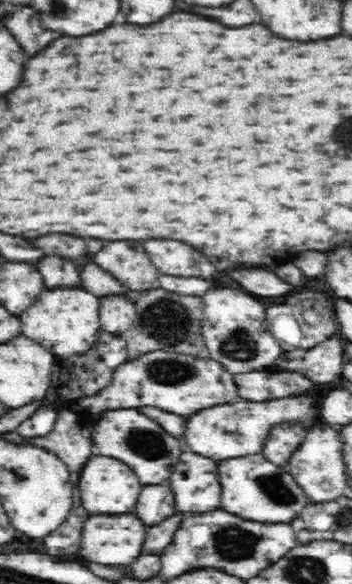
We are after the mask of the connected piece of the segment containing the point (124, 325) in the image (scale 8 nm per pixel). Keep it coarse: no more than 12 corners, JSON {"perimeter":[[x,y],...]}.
{"perimeter":[[125,294],[101,298],[107,332],[126,332],[135,304]]}

